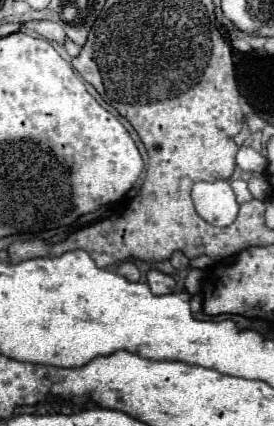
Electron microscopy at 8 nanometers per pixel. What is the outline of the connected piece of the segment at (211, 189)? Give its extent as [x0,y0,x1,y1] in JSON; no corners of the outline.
[192,181,238,227]

